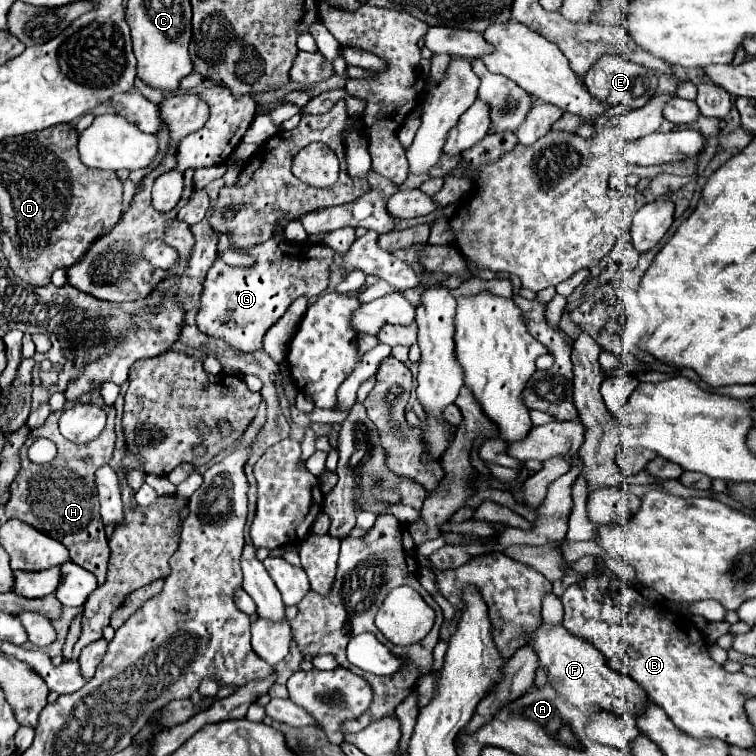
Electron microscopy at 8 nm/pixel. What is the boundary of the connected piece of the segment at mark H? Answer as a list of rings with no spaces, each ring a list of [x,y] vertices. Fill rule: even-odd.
[[[98,386],[92,394],[86,395],[88,402],[98,403],[108,412],[108,424],[102,430],[98,440],[78,446],[78,444],[66,442],[66,438],[60,434],[60,430],[58,430],[60,414],[69,408],[70,403],[75,403],[69,401],[65,403],[62,410],[52,412],[46,418],[44,426],[32,430],[32,434],[28,436],[28,442],[20,448],[22,468],[20,468],[16,480],[12,482],[12,490],[10,490],[12,496],[10,496],[10,502],[6,504],[6,516],[18,518],[18,520],[34,526],[36,530],[48,534],[50,538],[62,542],[70,552],[70,560],[74,564],[86,568],[88,572],[92,572],[98,578],[98,582],[102,584],[102,580],[106,580],[110,550],[108,550],[108,540],[104,534],[104,524],[100,518],[98,494],[96,494],[96,486],[94,486],[94,472],[100,466],[108,464],[112,458],[112,450],[114,450],[114,442],[116,442],[116,434],[114,434],[116,410],[114,410],[114,406],[104,404],[100,391],[101,387]],[[40,436],[44,436],[56,444],[58,456],[52,462],[38,466],[28,460],[26,450]]]

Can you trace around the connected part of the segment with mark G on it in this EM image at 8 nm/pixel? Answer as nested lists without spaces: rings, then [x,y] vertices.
[[[282,226],[278,228],[276,238],[270,238],[268,242],[254,248],[236,252],[252,254],[256,258],[256,266],[232,268],[218,258],[204,280],[204,292],[196,322],[200,332],[222,338],[236,350],[254,352],[262,348],[266,330],[270,330],[280,320],[280,316],[296,298],[312,298],[326,290],[328,268],[334,260],[334,252],[324,244],[302,246],[288,242],[282,236]]]

